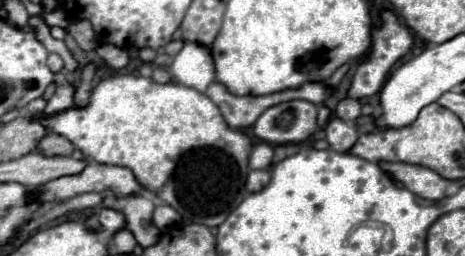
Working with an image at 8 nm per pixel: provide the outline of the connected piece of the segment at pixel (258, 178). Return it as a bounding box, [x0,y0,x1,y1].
[246,169,270,193]

